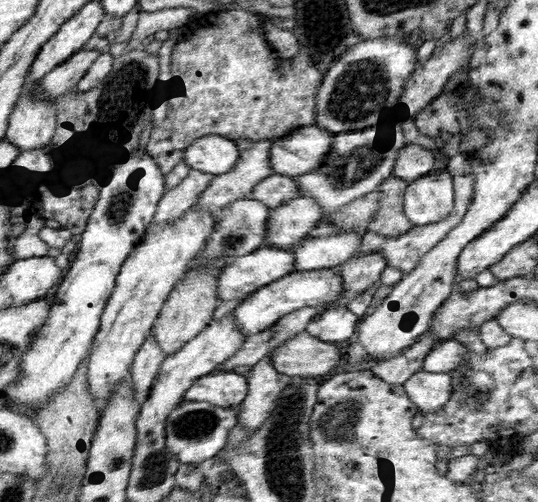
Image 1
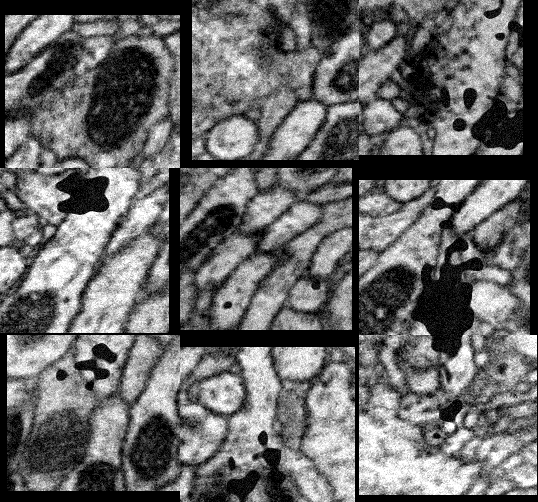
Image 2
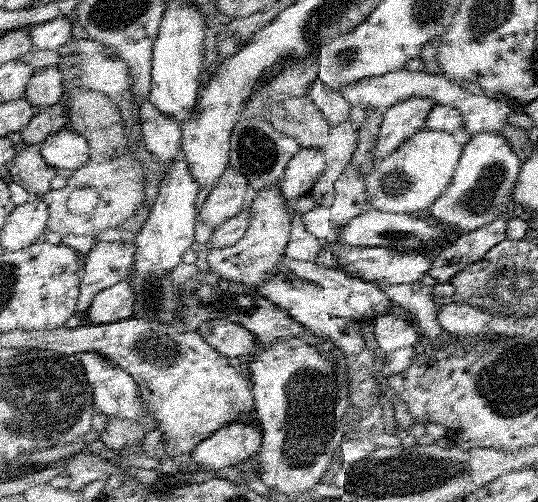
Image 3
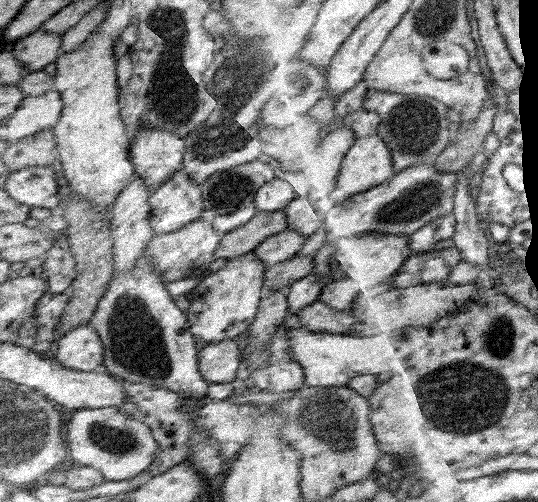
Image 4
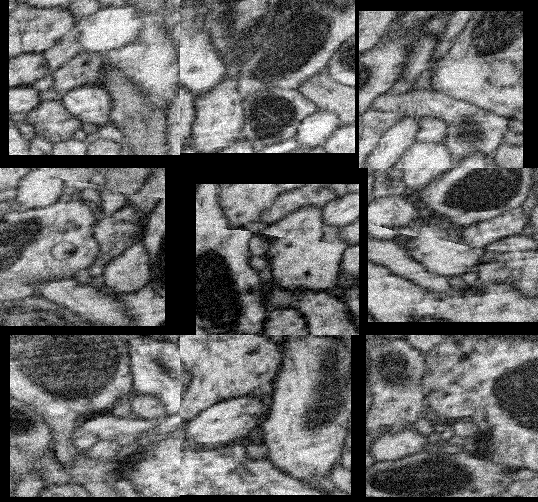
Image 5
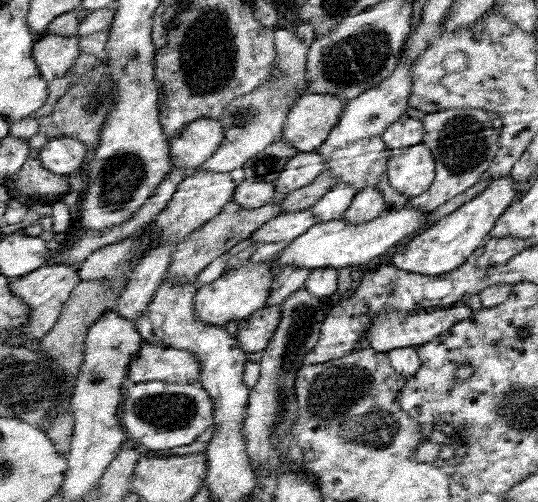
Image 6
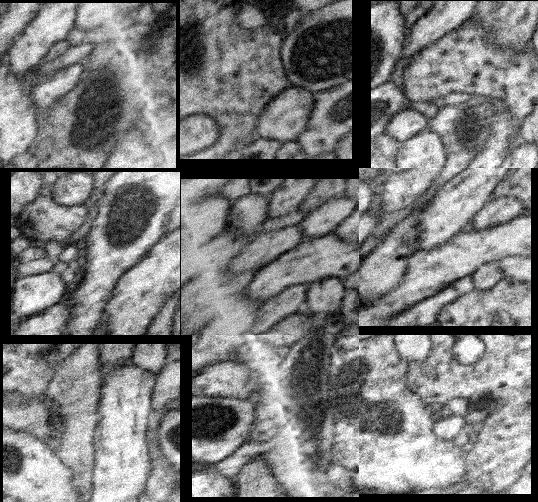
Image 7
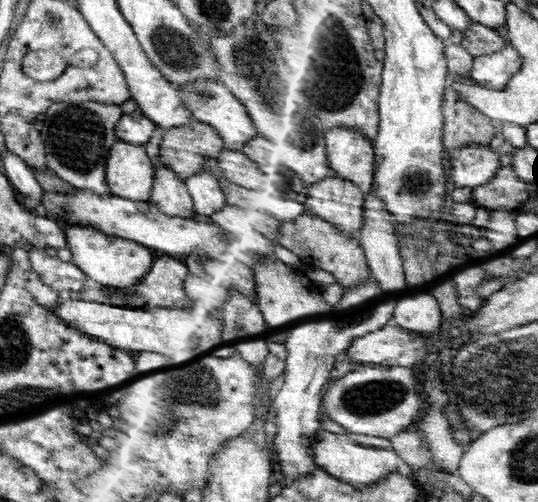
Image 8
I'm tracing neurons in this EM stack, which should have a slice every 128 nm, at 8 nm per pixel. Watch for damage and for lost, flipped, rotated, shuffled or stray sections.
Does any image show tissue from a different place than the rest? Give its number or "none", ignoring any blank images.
none

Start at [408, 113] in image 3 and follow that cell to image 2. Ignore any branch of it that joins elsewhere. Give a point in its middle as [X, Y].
[325, 264]

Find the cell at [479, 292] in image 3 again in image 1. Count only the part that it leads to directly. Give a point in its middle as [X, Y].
[523, 261]

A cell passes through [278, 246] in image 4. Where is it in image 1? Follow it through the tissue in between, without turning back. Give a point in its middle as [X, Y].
[250, 274]

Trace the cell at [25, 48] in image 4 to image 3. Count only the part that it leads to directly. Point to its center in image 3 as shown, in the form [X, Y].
[53, 35]

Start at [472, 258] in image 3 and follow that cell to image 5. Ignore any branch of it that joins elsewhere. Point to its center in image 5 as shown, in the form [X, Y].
[475, 237]

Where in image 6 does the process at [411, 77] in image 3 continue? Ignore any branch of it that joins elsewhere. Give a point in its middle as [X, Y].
[464, 141]

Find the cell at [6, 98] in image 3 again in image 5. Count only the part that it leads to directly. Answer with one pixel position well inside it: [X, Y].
[27, 30]

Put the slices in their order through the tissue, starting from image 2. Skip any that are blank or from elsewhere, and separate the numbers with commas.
2, 1, 7, 6, 8, 4, 5, 3

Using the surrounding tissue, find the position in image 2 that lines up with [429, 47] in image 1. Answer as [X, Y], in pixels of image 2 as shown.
[395, 20]

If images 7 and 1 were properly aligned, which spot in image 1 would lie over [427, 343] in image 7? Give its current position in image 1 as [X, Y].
[436, 387]

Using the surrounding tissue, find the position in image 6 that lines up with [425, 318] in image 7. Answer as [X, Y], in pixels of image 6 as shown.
[425, 340]

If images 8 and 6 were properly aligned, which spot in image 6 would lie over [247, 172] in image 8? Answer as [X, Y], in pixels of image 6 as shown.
[297, 169]

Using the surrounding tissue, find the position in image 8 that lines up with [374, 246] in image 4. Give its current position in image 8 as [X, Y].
[115, 254]

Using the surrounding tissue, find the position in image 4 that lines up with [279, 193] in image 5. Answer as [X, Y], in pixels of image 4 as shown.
[219, 231]

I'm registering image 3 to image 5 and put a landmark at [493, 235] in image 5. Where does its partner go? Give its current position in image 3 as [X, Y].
[489, 243]

